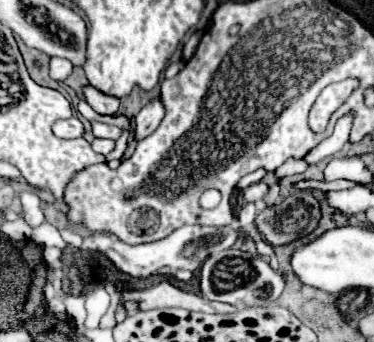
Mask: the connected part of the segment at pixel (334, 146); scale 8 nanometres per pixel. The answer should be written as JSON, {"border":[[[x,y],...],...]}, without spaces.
{"border":[[[334,130],[330,138],[326,138],[324,142],[320,142],[316,148],[312,148],[308,154],[306,154],[306,162],[308,164],[316,164],[324,158],[330,158],[332,154],[336,154],[346,142],[348,142],[348,134],[350,130]]]}

